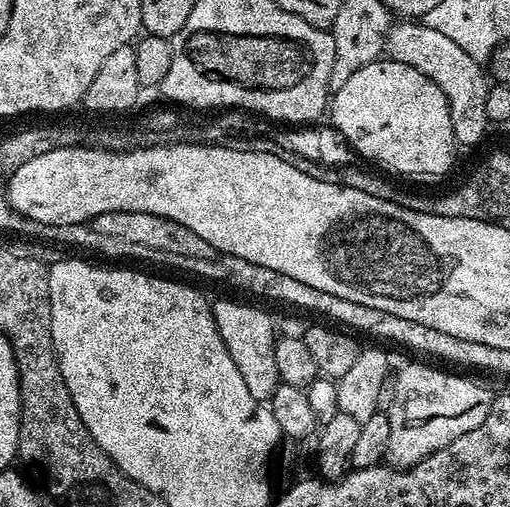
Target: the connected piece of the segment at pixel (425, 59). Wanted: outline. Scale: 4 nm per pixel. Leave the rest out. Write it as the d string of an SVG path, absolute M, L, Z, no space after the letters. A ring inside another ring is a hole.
M422 21L392 22L385 36L385 55L401 65L417 69L417 73L425 73L425 77L429 77L429 81L433 81L437 89L445 93L449 117L453 121L453 137L460 148L471 147L482 141L483 134L489 130L485 113L489 79L479 61L465 53L452 38L437 33Z

